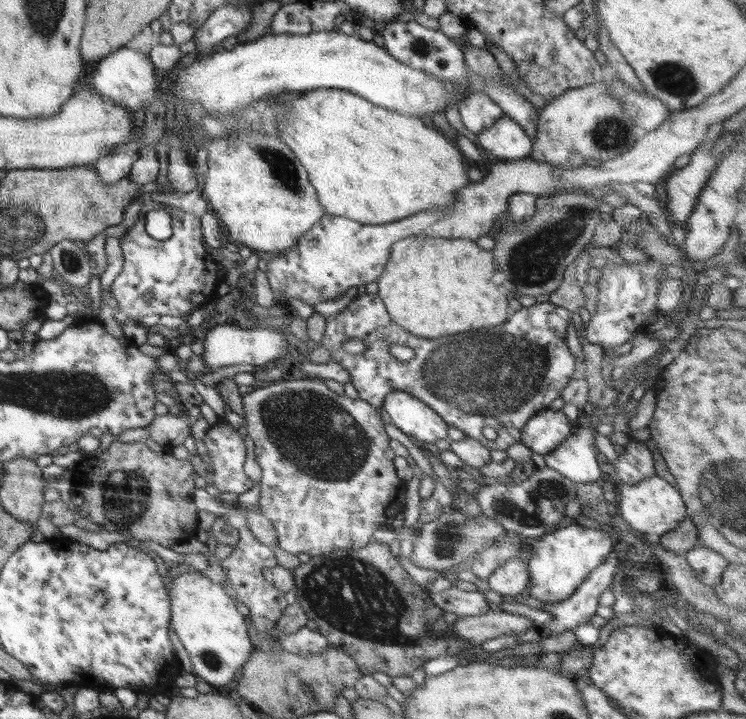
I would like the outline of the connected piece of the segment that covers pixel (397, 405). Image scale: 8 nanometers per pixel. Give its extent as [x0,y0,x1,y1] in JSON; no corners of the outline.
[382,392,449,447]

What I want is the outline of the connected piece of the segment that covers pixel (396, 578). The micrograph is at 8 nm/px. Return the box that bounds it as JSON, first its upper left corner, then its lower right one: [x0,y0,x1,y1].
[290,541,489,676]

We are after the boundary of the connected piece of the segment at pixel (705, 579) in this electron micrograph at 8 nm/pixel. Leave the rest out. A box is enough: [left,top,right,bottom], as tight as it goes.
[684,546,729,586]

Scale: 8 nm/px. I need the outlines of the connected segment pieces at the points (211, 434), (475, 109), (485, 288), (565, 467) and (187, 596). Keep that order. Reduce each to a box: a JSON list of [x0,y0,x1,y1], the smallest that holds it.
[[203,420,255,495],[458,93,505,134],[377,236,514,338],[538,417,602,484],[168,571,256,687]]

